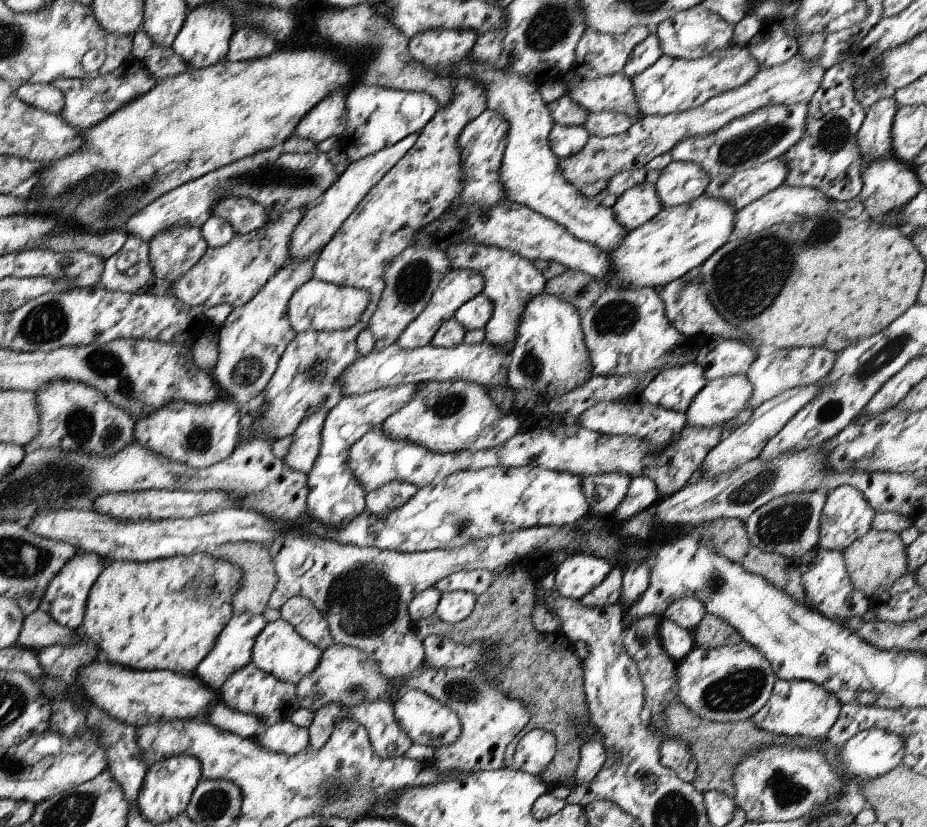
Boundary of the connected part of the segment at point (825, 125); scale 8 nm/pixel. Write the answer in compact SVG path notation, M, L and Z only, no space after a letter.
M854 59L834 64L826 71L818 90L808 103L808 122L804 138L786 150L784 160L789 163L790 174L785 186L810 186L822 190L825 196L840 202L857 199L865 180L856 151L857 134L862 127L867 109L856 100L854 92Z

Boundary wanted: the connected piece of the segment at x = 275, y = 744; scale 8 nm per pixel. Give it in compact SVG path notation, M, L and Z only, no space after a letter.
M288 720L261 729L253 740L265 750L293 756L309 749L309 728L301 728Z

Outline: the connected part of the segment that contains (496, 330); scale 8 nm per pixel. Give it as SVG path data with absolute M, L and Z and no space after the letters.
M458 242L458 244L448 246L445 254L448 256L451 269L474 270L474 272L482 274L482 278L484 278L483 294L494 304L492 318L485 327L485 340L488 340L492 346L500 346L511 352L514 348L514 340L516 340L514 336L518 330L518 322L520 322L526 302L530 298L535 298L536 294L543 294L545 290L546 280L542 272L524 256L498 246Z

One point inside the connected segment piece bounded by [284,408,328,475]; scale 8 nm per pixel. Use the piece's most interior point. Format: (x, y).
(306, 440)

